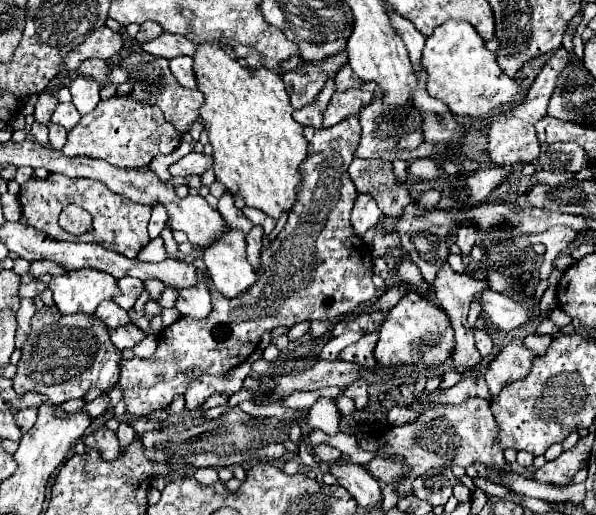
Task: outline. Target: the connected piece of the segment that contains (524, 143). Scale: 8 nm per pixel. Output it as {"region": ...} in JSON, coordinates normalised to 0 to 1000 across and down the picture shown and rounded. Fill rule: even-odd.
{"region":[[[940,91],[923,115],[919,122],[909,130],[909,138],[903,142],[903,150],[896,153],[886,184],[883,184],[883,196],[832,227],[826,239],[822,239],[822,254],[819,254],[819,301],[826,309],[829,320],[842,324],[842,320],[869,320],[869,317],[893,317],[896,309],[903,309],[903,297],[906,297],[906,274],[899,270],[899,254],[896,254],[896,243],[916,227],[916,208],[919,208],[919,196],[923,196],[923,184],[933,169],[933,153],[940,146],[940,138],[950,130],[953,122],[953,99],[946,91]]]}

